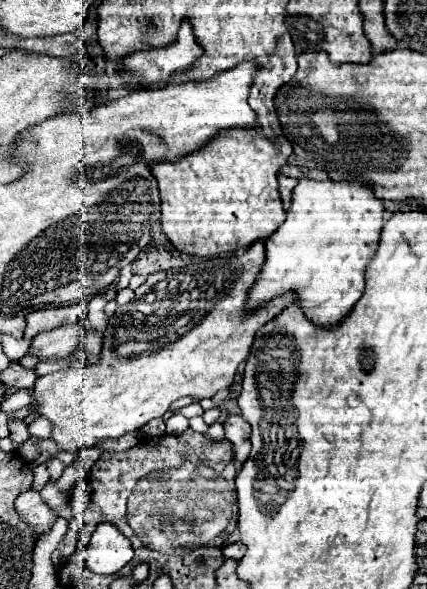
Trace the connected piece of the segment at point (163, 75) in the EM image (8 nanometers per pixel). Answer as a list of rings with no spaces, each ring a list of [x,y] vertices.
[[[183,21],[179,29],[179,37],[173,45],[163,49],[151,49],[147,53],[137,51],[129,57],[125,57],[127,71],[115,73],[119,79],[135,77],[145,83],[155,83],[169,79],[173,73],[179,73],[179,69],[187,69],[191,63],[195,63],[203,55],[203,49],[195,43],[193,31],[189,21]]]

